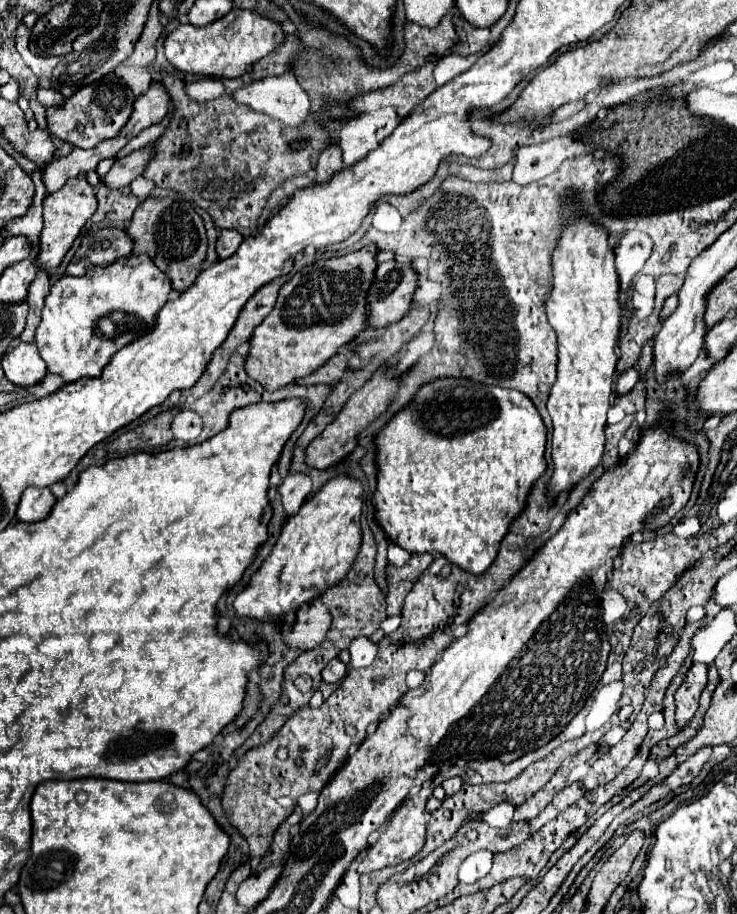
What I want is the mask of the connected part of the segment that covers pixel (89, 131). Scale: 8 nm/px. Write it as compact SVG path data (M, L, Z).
M111 73L111 75L107 75L107 77L103 77L103 79L99 79L99 81L95 81L95 83L91 83L91 85L87 85L87 87L81 87L79 91L77 91L77 99L67 99L65 101L65 105L63 107L47 107L47 131L53 135L53 137L57 137L57 139L63 139L65 143L73 143L75 147L81 147L81 149L91 149L91 147L95 147L97 143L101 143L101 141L105 141L105 139L111 139L113 135L117 135L119 133L119 121L121 121L121 117L123 117L123 109L127 109L127 115L129 115L129 109L131 109L131 105L133 105L133 93L131 93L131 89L125 85L125 81L123 79L119 79L115 73Z

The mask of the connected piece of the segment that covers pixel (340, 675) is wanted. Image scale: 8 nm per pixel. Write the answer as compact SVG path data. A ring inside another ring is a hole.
M333 659L331 663L327 663L327 667L321 671L321 675L323 675L325 683L339 683L345 679L347 667L339 659Z

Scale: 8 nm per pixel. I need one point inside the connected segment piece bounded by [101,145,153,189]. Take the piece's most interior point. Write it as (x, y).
(124, 170)

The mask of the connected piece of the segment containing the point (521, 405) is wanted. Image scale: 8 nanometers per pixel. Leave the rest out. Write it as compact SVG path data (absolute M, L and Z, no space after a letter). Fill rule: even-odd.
M435 379L433 383L423 385L417 393L411 405L407 405L407 409L401 409L397 415L393 415L389 419L389 423L375 433L375 463L377 463L377 489L373 493L373 503L375 503L375 517L379 521L379 525L383 527L383 531L387 533L387 537L397 543L401 549L409 551L409 553L439 553L445 555L451 563L463 567L465 571L479 575L481 571L485 571L497 551L499 551L499 543L503 539L503 535L509 529L509 523L523 511L523 505L527 501L527 493L531 489L531 485L541 477L541 473L547 469L543 451L545 451L545 439L547 439L547 429L545 423L537 411L537 407L533 405L533 401L515 389L503 389L503 387L495 387L495 385L483 385L483 383L475 383L471 379Z

